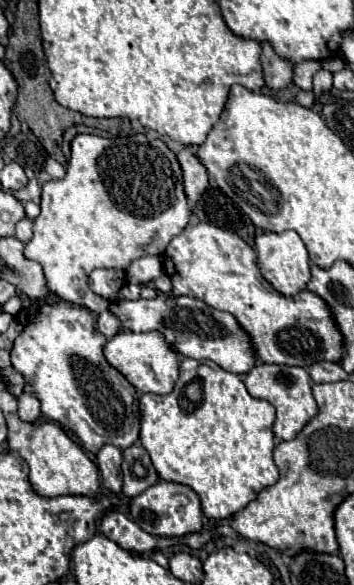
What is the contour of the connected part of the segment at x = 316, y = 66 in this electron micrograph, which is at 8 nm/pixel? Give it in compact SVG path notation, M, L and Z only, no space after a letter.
M307 59L305 63L297 63L295 65L295 77L293 83L299 85L301 89L311 89L311 79L313 75L321 69L321 63L315 59Z

